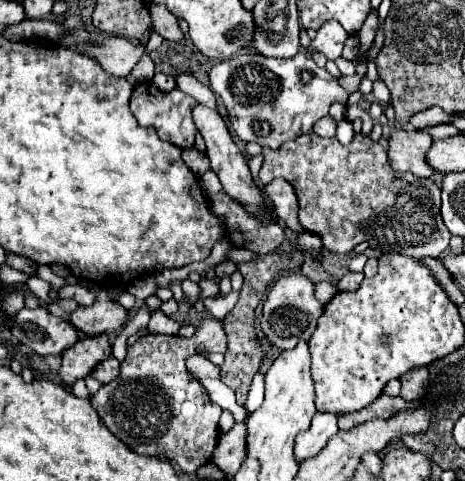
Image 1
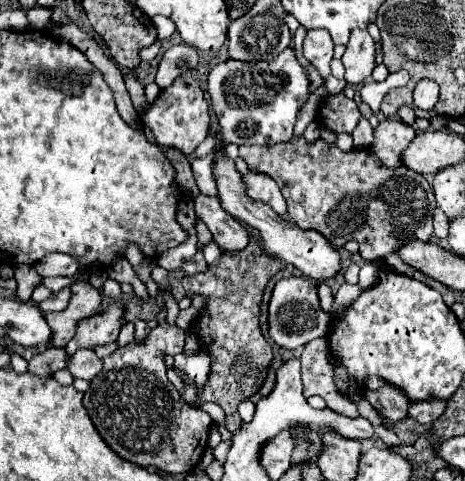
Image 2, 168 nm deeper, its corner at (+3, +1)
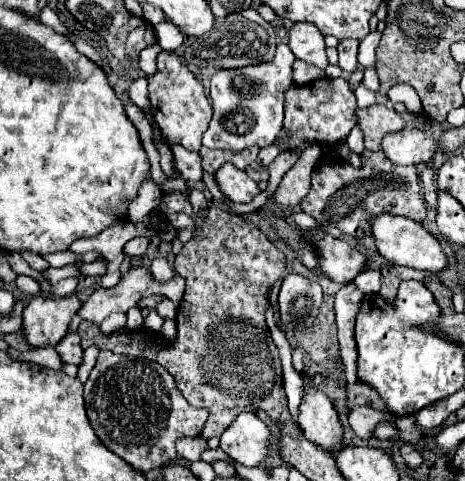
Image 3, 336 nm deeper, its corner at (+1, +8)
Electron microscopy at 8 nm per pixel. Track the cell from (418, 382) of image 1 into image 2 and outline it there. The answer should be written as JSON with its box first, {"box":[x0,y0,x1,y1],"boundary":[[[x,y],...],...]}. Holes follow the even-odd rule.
{"box":[364,385,410,425],"boundary":[[[384,385],[376,391],[366,391],[364,397],[370,401],[370,405],[392,425],[398,423],[402,419],[406,419],[406,411],[410,401],[406,399],[406,395],[394,387],[394,385]]]}

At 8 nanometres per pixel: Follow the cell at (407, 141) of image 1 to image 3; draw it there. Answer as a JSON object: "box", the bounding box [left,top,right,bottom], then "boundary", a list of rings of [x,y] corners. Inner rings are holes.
{"box":[358,104,406,150],"boundary":[[[374,104],[364,110],[358,108],[358,126],[364,132],[366,148],[382,150],[380,138],[384,138],[386,134],[392,134],[392,132],[400,132],[406,126],[406,122],[396,110],[386,108],[384,104]]]}

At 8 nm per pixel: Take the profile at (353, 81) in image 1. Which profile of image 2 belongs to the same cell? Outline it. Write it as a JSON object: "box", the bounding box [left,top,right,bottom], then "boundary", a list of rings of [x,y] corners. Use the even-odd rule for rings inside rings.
{"box":[304,29,334,77],"boundary":[[[310,29],[304,37],[304,57],[320,71],[322,77],[330,75],[330,59],[332,59],[334,43],[328,31]]]}

